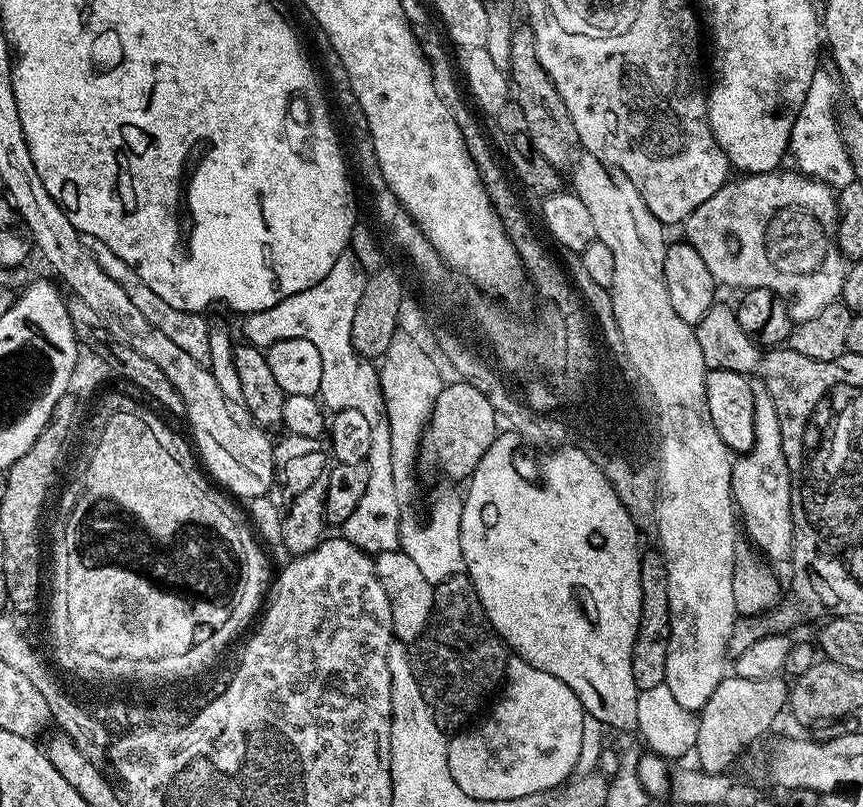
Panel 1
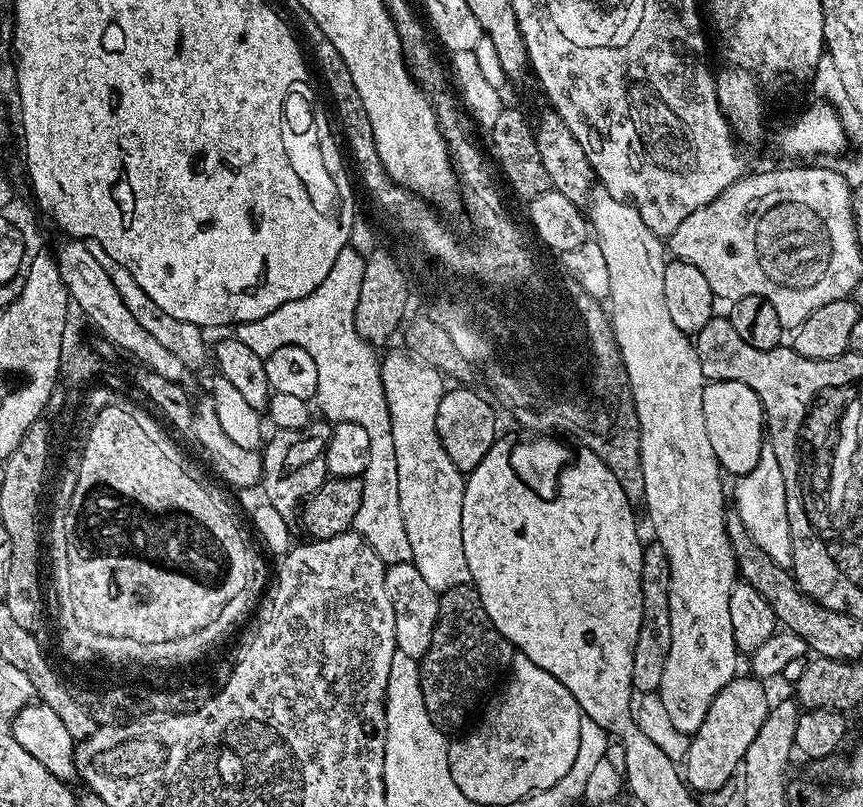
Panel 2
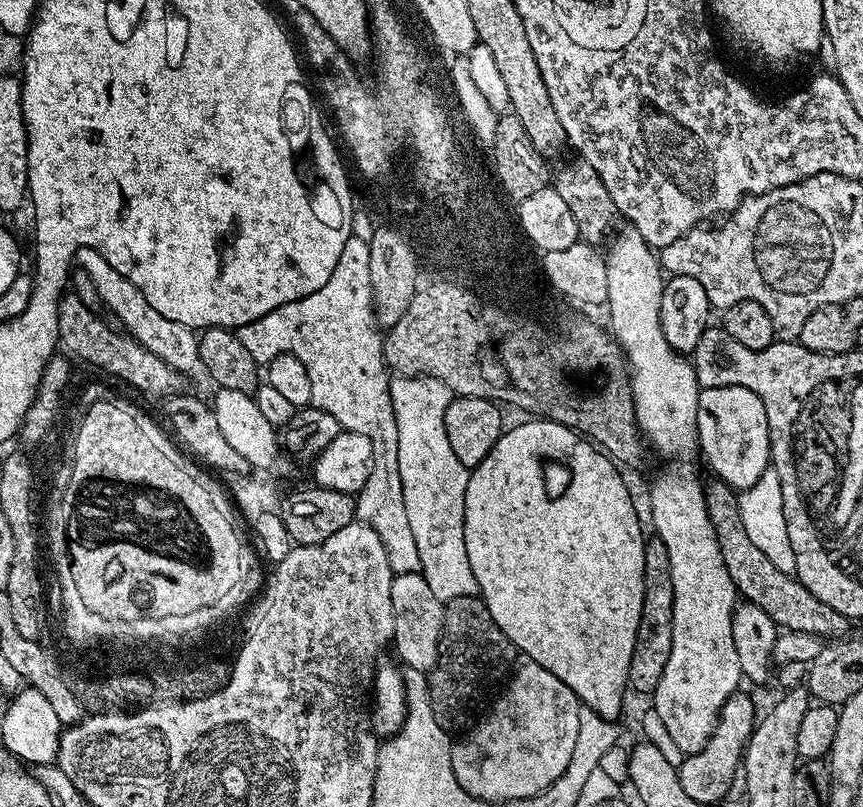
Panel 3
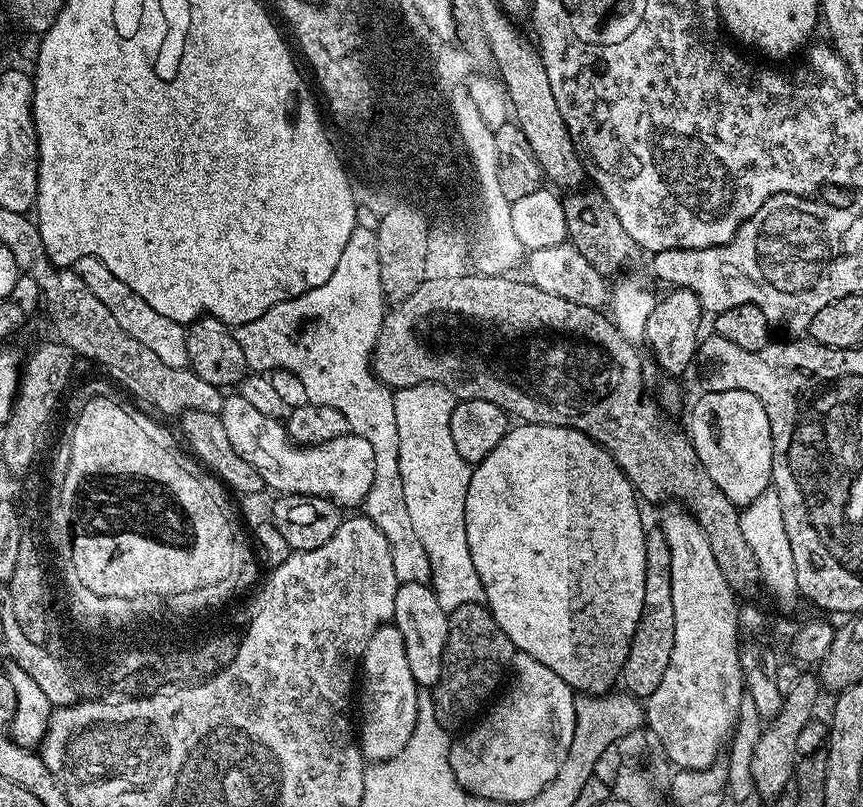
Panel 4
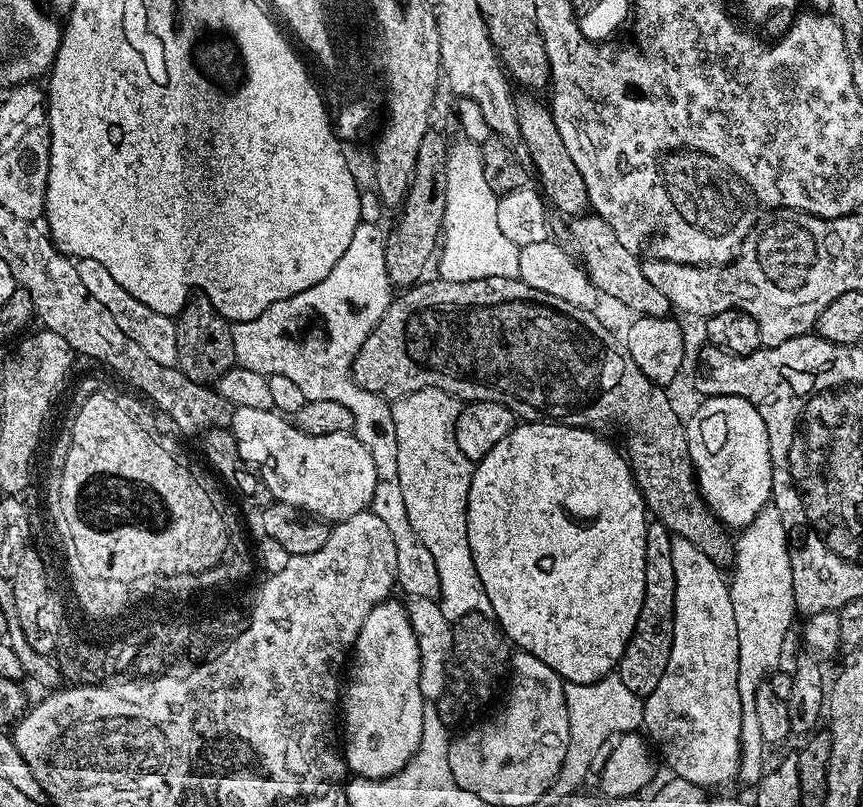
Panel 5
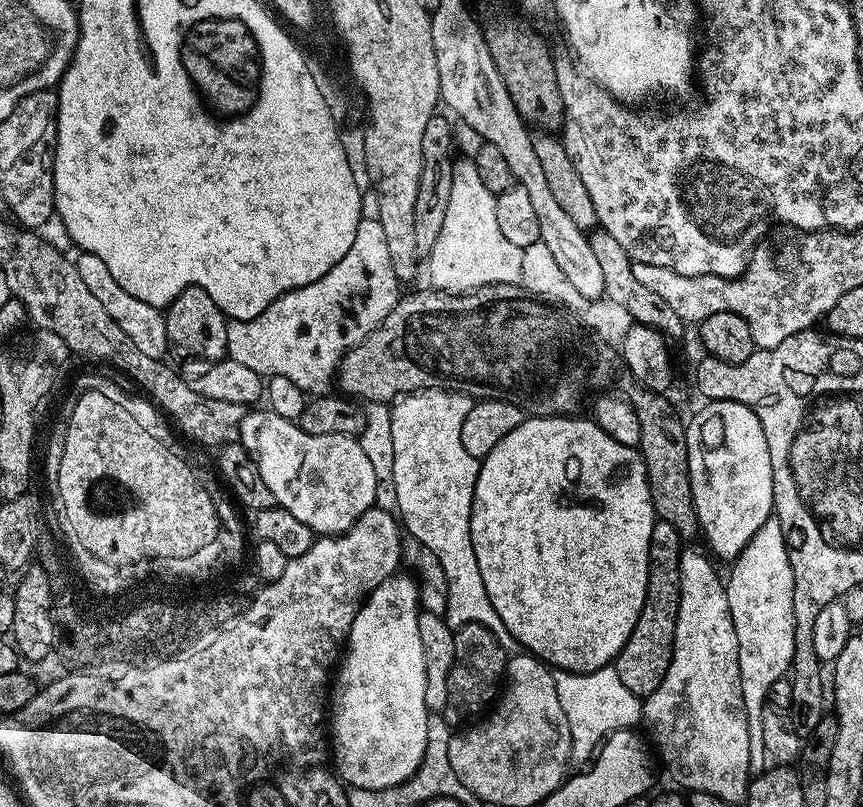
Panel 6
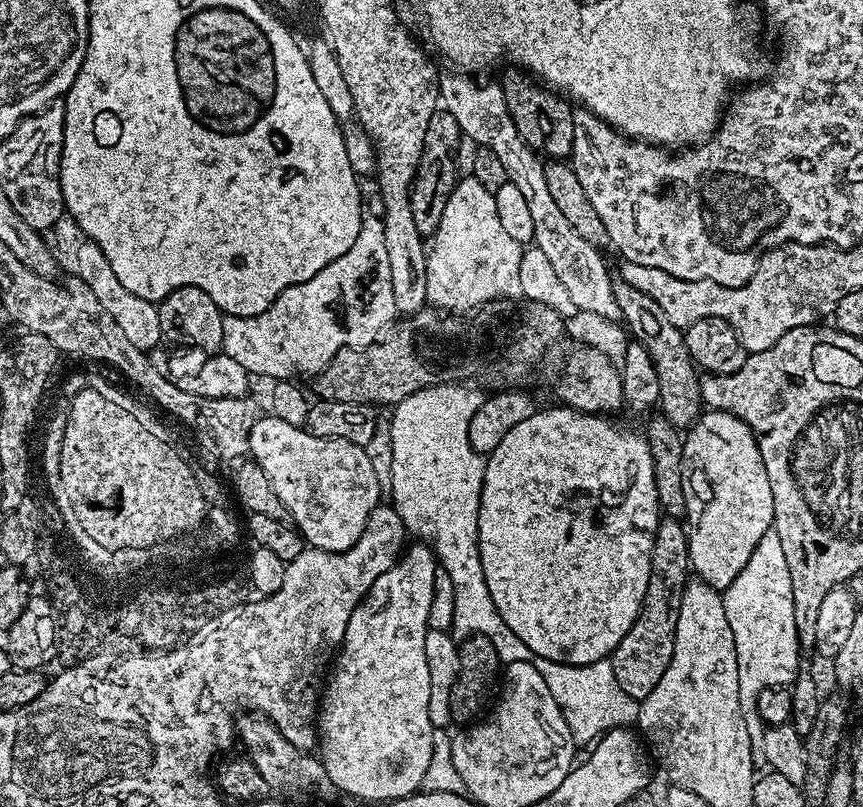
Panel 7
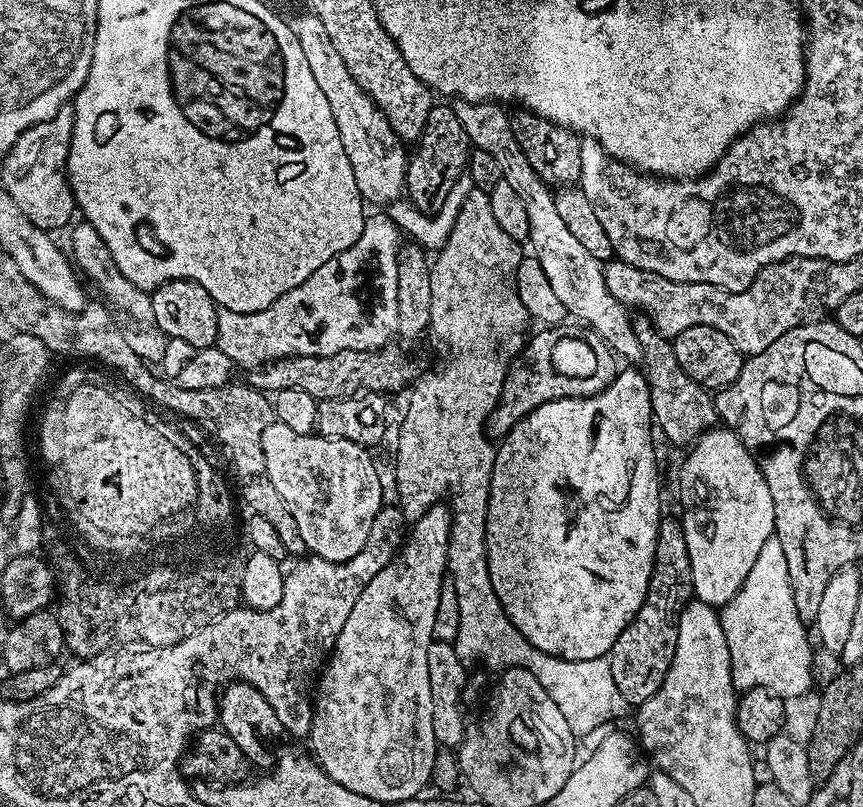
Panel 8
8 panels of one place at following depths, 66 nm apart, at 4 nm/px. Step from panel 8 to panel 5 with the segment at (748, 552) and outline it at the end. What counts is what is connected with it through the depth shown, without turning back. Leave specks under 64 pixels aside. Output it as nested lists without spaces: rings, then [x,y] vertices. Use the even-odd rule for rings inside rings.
[[[709,396],[699,401],[701,404],[697,406],[696,413],[692,417],[687,417],[686,427],[688,430],[688,449],[690,450],[690,458],[692,459],[692,467],[696,469],[696,483],[700,485],[700,492],[704,496],[704,501],[708,504],[708,509],[716,515],[717,520],[724,525],[725,529],[742,530],[750,522],[754,522],[754,518],[761,512],[763,508],[770,503],[772,499],[772,463],[770,462],[770,442],[766,434],[766,422],[762,422],[762,414],[758,414],[758,410],[750,402],[746,402],[746,398],[738,398],[737,396]]]

